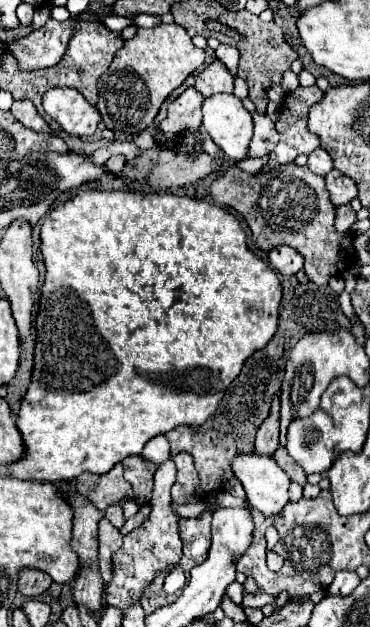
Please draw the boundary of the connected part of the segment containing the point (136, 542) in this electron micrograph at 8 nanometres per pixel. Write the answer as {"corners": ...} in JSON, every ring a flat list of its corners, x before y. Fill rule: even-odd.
{"corners":[[166,460,154,472,154,492,152,492,152,512,150,516,130,534,124,536,122,548,112,558,112,582,106,588,106,598,110,606,124,610,128,604,138,602,142,590,152,582,152,578,166,568,178,566,182,558,182,542,178,536,178,516,170,510,170,488,174,484,176,466,172,460]]}

